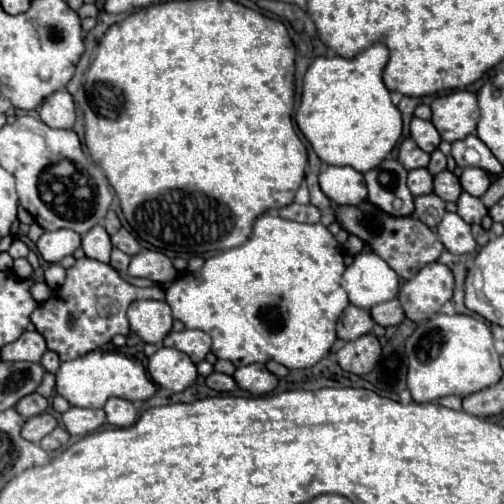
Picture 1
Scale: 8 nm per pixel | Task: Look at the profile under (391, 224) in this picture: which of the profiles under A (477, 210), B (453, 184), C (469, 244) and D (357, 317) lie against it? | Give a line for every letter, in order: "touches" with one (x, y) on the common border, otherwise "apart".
A: apart
B: apart
C: touches (440, 239)
D: apart

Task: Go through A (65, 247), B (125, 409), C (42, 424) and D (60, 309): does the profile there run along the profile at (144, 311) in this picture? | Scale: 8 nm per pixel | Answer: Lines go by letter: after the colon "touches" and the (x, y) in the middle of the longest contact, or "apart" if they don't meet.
A: apart
B: apart
C: apart
D: touches (137, 300)

